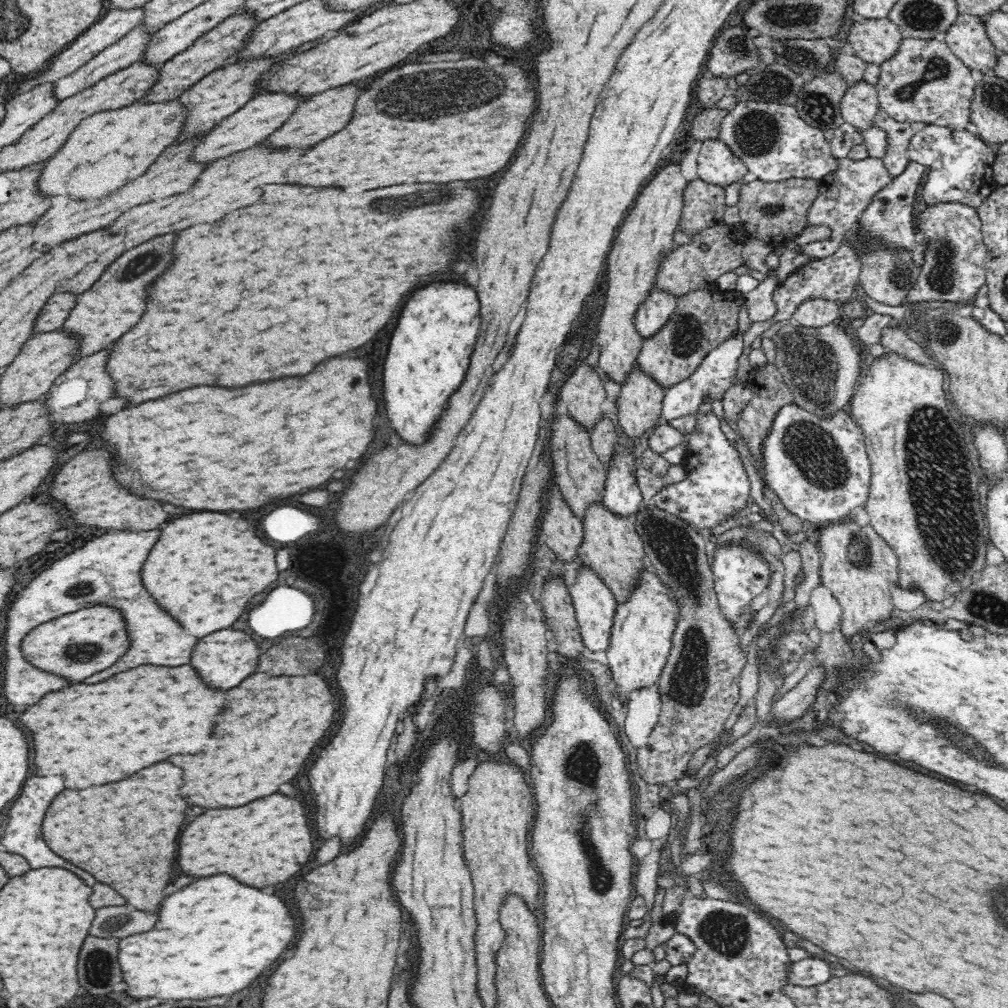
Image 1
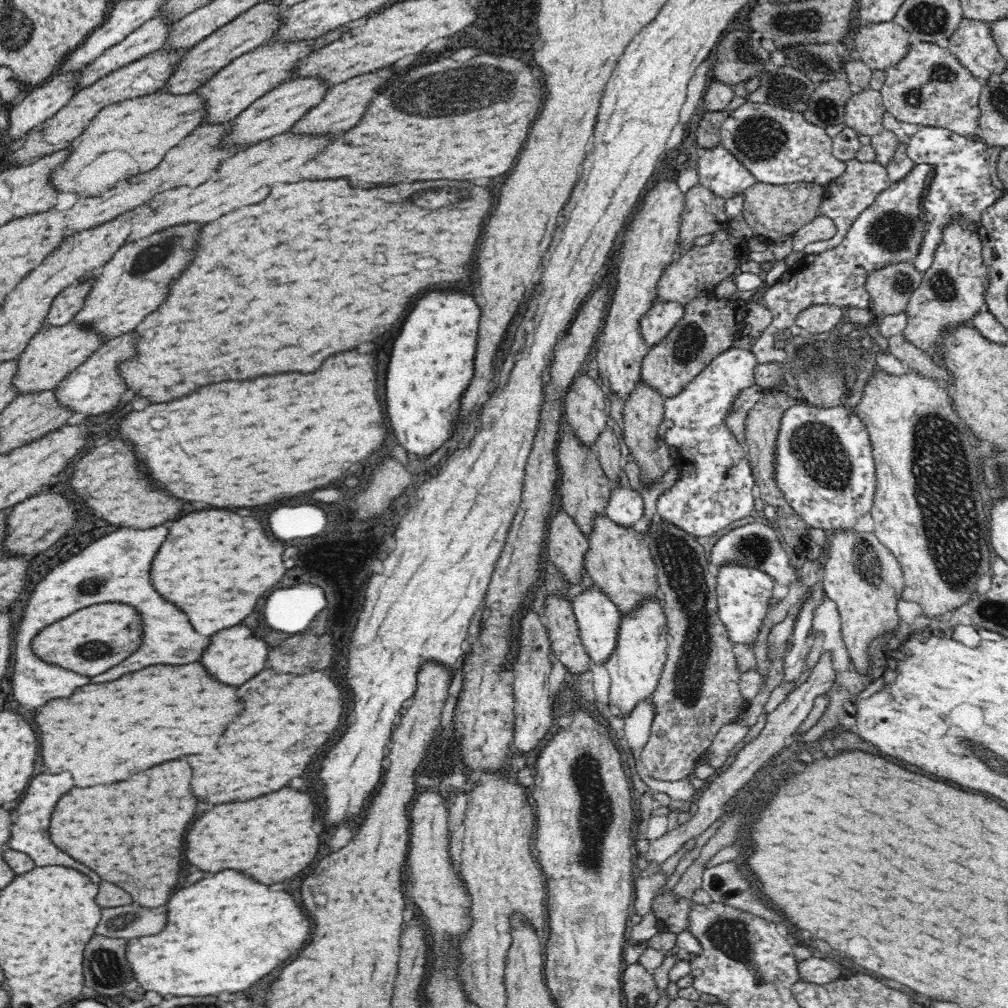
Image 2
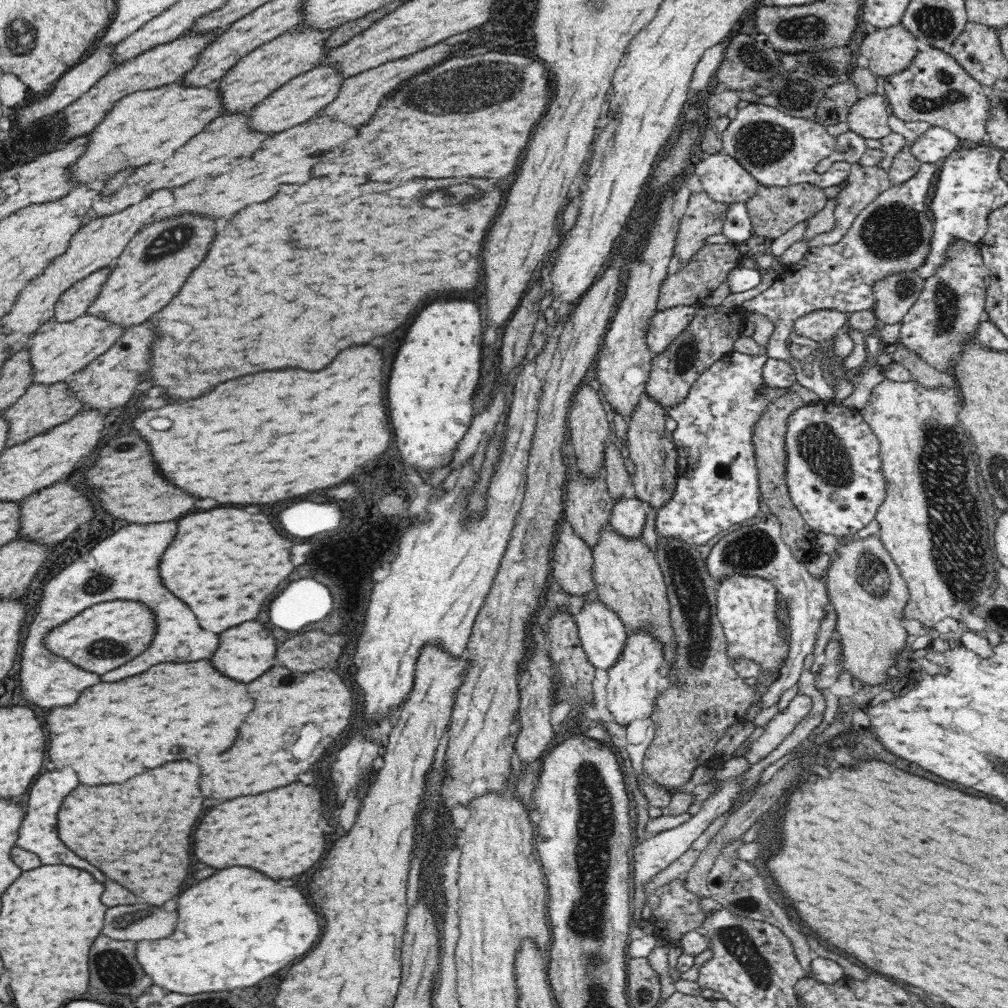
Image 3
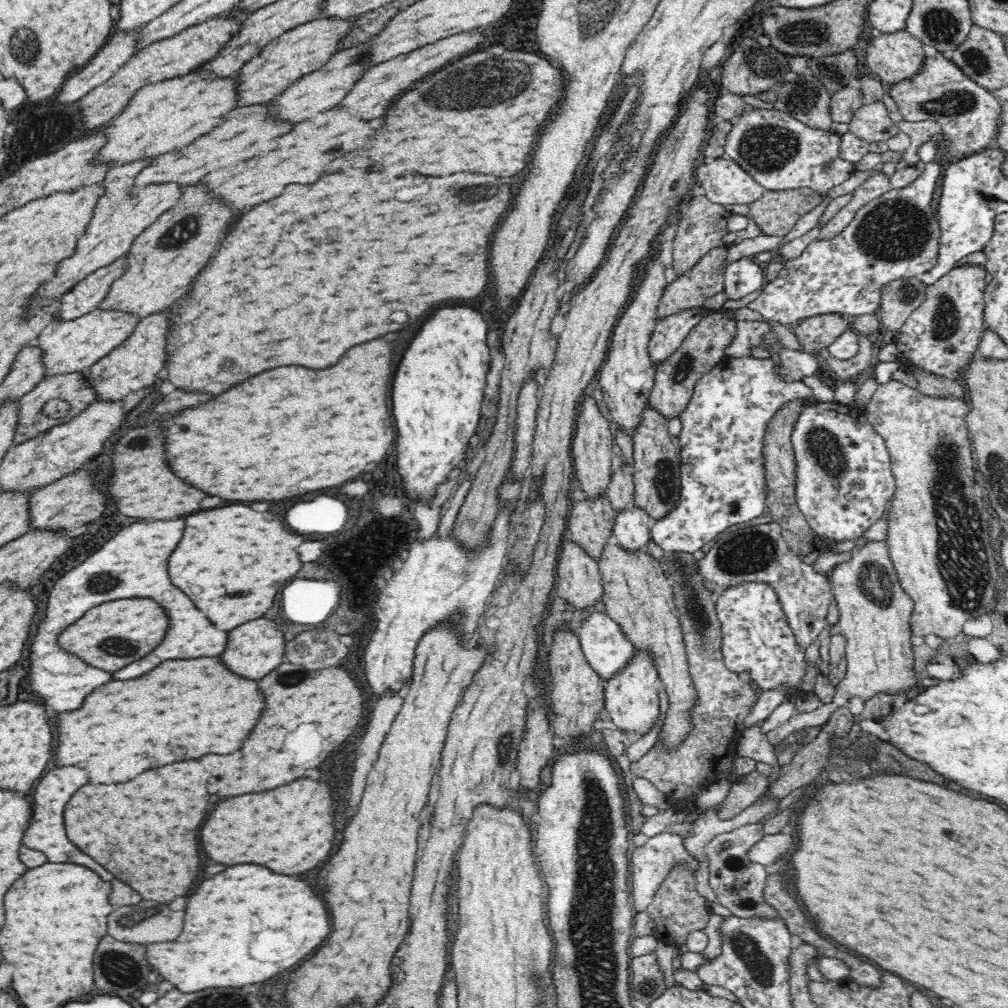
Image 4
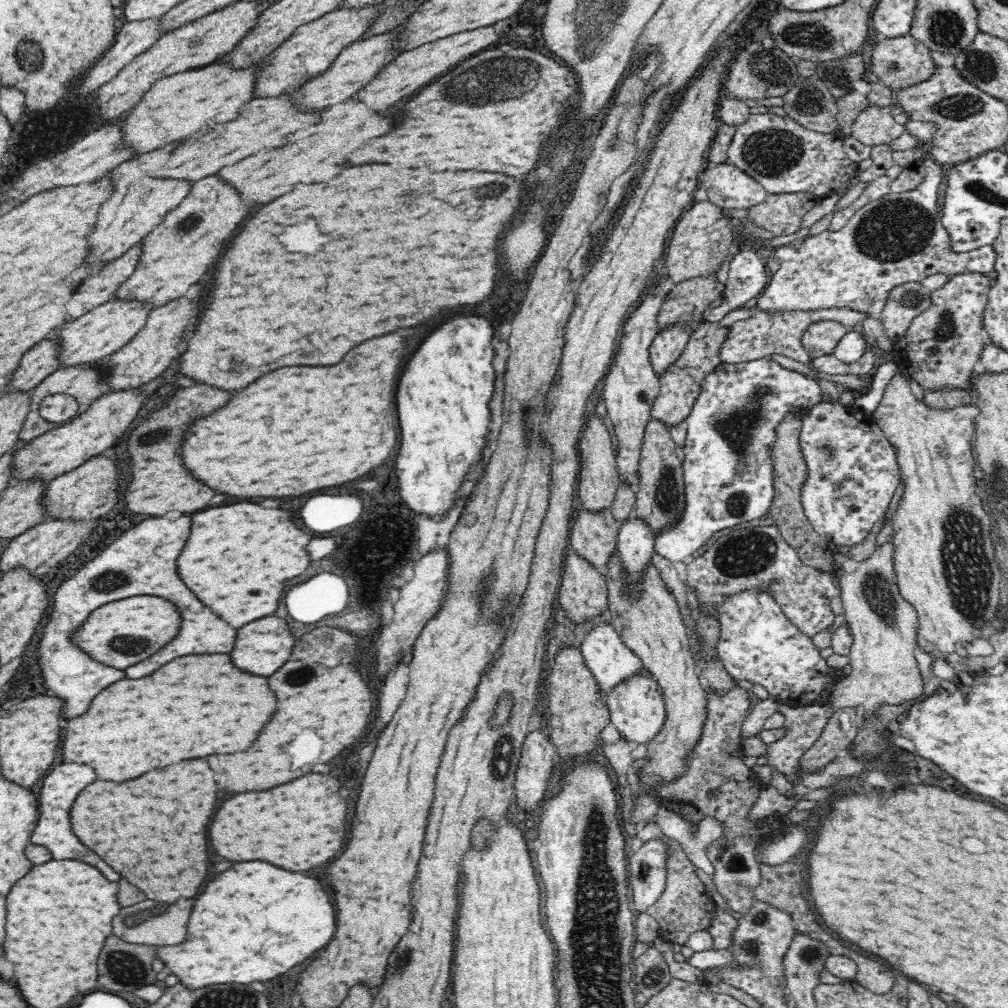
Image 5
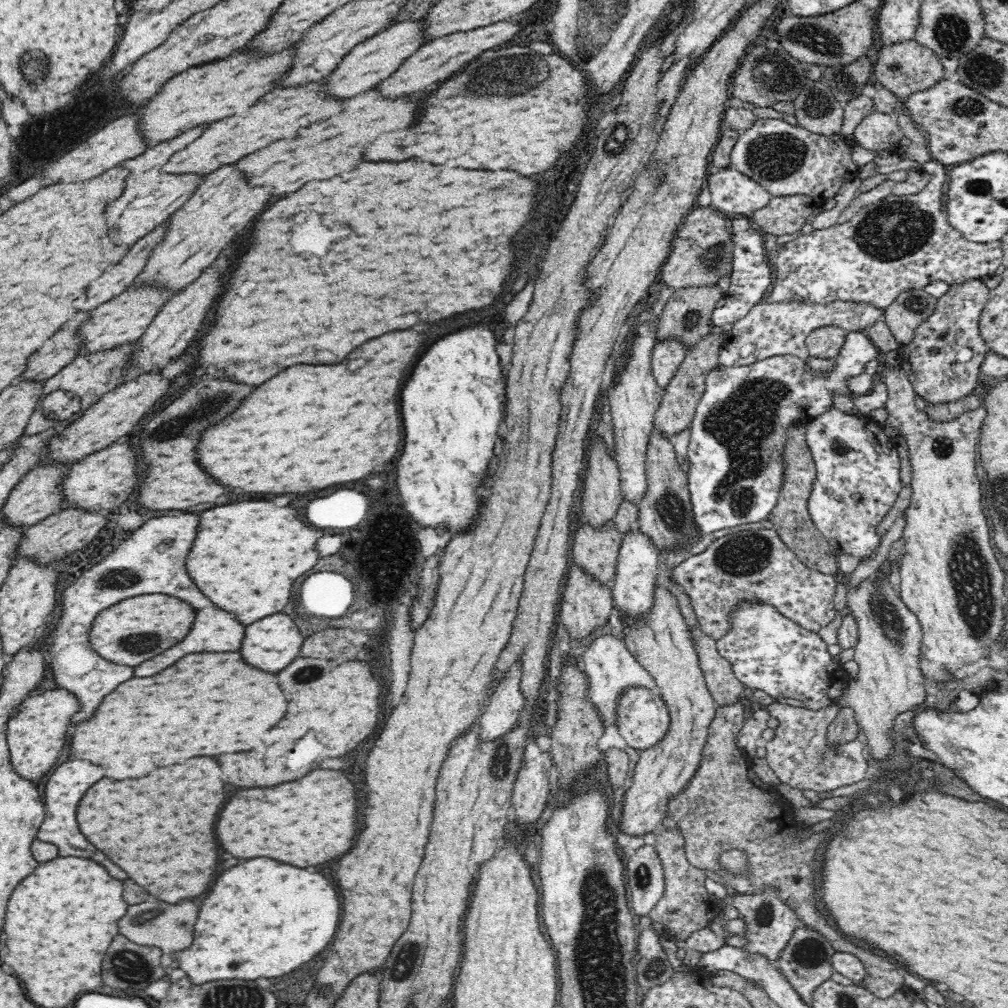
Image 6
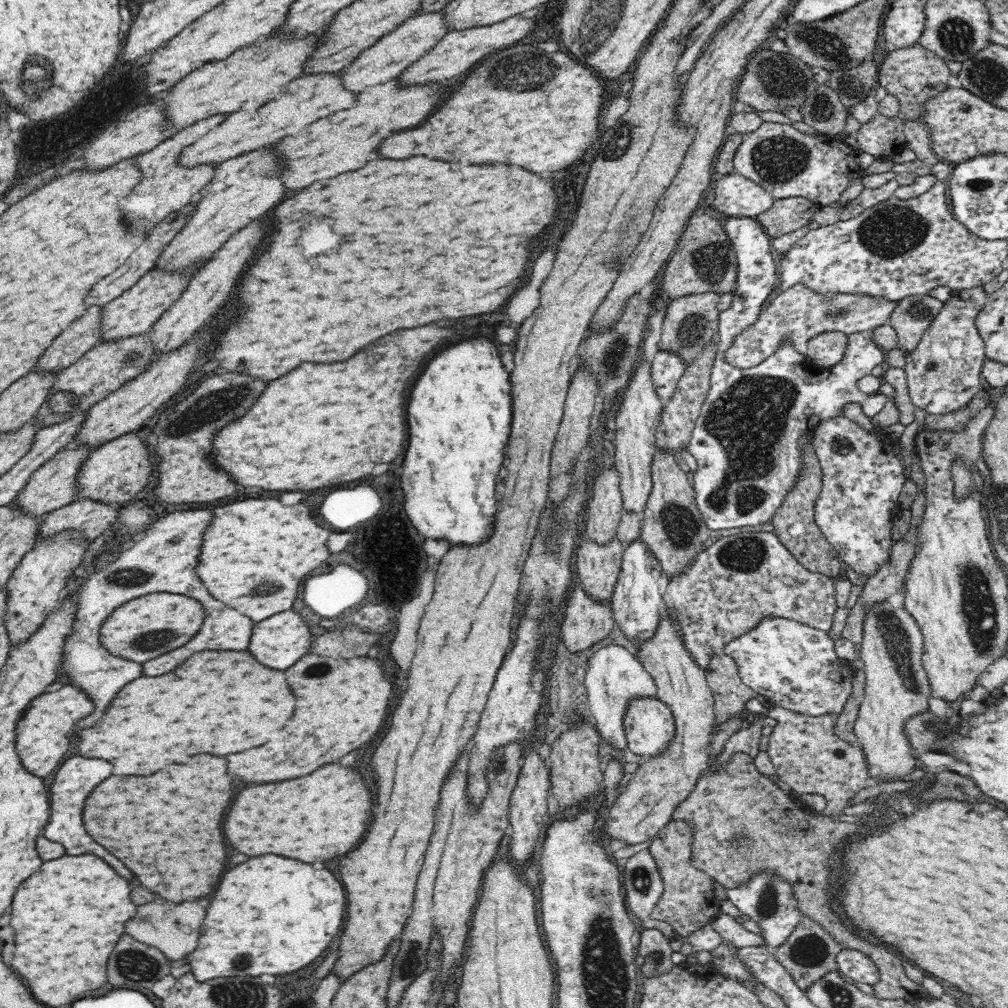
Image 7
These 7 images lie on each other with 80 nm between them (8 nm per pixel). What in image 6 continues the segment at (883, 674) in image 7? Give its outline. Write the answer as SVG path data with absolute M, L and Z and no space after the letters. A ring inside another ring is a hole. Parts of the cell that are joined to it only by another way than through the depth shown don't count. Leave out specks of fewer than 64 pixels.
M898 539L891 543L887 557L868 578L853 586L848 577L841 577L846 582L846 605L850 613L856 619L858 627L858 642L853 647L853 660L858 665L858 672L855 677L850 677L848 685L843 689L841 698L836 702L839 707L850 707L854 709L855 724L857 728L863 728L867 738L866 747L874 758L884 760L886 756L894 754L896 746L890 739L892 735L892 724L897 714L905 710L916 710L916 706L924 704L926 700L926 686L924 686L923 670L921 669L922 629L918 617L906 606L906 603L896 593L894 586L889 581L889 576L894 568L894 562L902 558L906 548L904 540Z

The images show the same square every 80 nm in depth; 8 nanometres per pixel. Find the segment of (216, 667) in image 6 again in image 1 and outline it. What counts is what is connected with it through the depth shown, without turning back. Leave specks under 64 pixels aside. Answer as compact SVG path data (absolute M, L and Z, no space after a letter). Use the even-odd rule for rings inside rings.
M136 666L124 670L100 684L72 684L66 690L44 694L44 698L28 706L18 722L34 736L34 774L60 774L70 790L84 790L84 786L118 782L130 774L166 760L174 754L196 754L212 734L216 716L226 702L222 690L206 688L196 670L186 666Z

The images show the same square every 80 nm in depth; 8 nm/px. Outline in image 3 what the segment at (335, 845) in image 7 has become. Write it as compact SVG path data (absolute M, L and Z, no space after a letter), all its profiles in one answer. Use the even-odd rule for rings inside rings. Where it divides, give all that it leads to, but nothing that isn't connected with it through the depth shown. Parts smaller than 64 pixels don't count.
M290 784L280 790L272 790L268 794L258 794L258 796L246 796L246 798L236 798L224 804L218 804L212 808L196 826L192 834L192 854L196 860L202 864L208 864L212 868L228 868L228 866L248 866L272 880L282 880L290 878L296 874L306 872L312 868L326 850L326 834L318 828L318 818L324 814L324 804L322 804L322 794L318 788L304 786L304 784Z

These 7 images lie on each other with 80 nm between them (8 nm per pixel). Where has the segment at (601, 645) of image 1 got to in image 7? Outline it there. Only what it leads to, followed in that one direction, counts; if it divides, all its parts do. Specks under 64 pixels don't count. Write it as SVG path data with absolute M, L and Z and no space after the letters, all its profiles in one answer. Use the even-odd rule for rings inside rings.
M611 643L602 646L591 656L588 656L585 686L592 712L591 718L596 720L595 727L600 736L604 740L611 740L611 744L618 750L627 749L623 724L626 708L628 708L631 699L657 697L657 687L653 676L625 647Z

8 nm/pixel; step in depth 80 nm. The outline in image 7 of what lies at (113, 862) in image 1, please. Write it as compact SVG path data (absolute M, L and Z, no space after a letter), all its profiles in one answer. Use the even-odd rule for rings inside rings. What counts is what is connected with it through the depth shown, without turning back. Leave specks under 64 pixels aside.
M198 754L188 764L172 764L152 776L106 778L88 796L82 818L86 832L116 854L144 888L184 902L210 894L220 882L226 860L222 818L232 798L226 760Z

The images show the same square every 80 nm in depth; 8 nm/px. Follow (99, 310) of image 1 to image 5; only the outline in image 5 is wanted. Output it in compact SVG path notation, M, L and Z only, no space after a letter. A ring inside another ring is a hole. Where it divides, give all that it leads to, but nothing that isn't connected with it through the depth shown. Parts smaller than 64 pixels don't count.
M218 175L201 178L191 186L176 210L169 212L142 240L142 256L136 262L135 272L120 284L111 300L138 301L153 311L184 296L208 272L208 266L218 258L234 230L250 216L250 202L242 202L236 190Z

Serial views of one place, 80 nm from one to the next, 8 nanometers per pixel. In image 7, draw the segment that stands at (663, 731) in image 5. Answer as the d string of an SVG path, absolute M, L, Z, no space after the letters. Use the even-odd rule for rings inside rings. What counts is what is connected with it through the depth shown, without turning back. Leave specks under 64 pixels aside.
M617 536L600 544L591 538L580 539L576 549L576 574L582 588L598 600L611 600L620 574L625 545ZM667 607L660 610L660 620L654 634L636 644L636 658L640 664L653 676L657 687L657 698L668 707L673 715L674 735L668 746L655 756L643 758L631 781L622 788L614 806L608 812L608 819L603 827L603 838L608 840L624 840L628 844L638 844L653 839L673 821L672 810L680 804L694 790L702 770L708 766L708 752L712 740L713 727L715 726L715 706L712 690L708 687L706 671L688 652L681 637L681 626L675 614Z

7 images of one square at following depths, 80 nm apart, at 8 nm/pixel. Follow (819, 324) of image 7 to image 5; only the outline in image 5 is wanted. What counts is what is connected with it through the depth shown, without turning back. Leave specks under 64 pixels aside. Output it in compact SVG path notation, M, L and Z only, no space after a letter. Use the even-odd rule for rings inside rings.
M752 308L754 314L752 318L738 320L731 324L728 333L728 340L724 342L720 349L722 364L749 364L752 360L759 360L769 354L782 354L794 359L811 368L811 357L802 347L801 338L804 330L818 320L835 320L840 324L857 329L858 325L866 315L864 313L852 311L852 309L835 308L817 311L784 311L770 315L760 309Z

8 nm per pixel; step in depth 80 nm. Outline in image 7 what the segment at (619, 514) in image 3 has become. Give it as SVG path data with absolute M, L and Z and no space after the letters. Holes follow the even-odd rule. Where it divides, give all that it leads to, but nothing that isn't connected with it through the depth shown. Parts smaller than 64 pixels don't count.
M641 537L625 545L620 574L618 574L610 603L615 624L633 642L642 642L654 634L658 620L660 620L660 610L666 607L663 595L660 595L660 588L656 583L660 574L662 574L661 564Z

